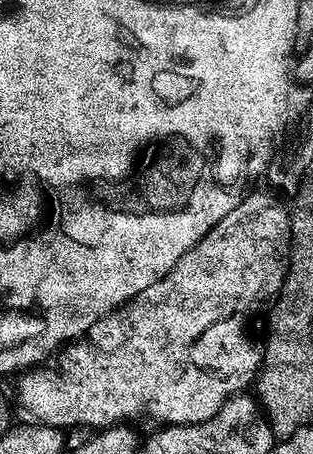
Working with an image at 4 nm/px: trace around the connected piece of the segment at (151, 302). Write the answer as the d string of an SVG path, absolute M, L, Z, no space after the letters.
M253 191L242 197L240 203L235 207L235 211L223 215L223 219L219 219L219 223L215 223L215 227L211 227L208 235L199 243L195 243L195 247L191 247L191 251L187 251L187 255L183 255L183 259L179 259L179 263L170 273L163 275L163 279L151 283L151 287L147 287L147 291L139 291L139 295L135 295L132 301L128 301L125 305L120 305L105 317L99 318L89 328L86 336L64 346L55 357L57 369L34 367L22 372L19 377L21 382L17 385L17 395L26 411L34 417L32 420L42 425L51 425L54 429L62 431L70 431L69 429L75 428L76 425L90 425L90 430L100 431L118 423L141 421L144 417L150 417L151 420L158 421L156 424L161 427L167 425L194 425L211 419L211 415L215 415L219 411L219 407L223 407L223 403L244 394L248 390L245 388L248 385L250 388L256 382L263 368L262 350L259 348L258 342L256 345L249 338L248 331L245 330L249 325L249 316L264 301L269 303L276 298L277 294L281 292L281 285L285 281L285 272L289 269L289 209L286 206L281 206L276 201L278 198L272 192L266 192L256 193L256 191Z

